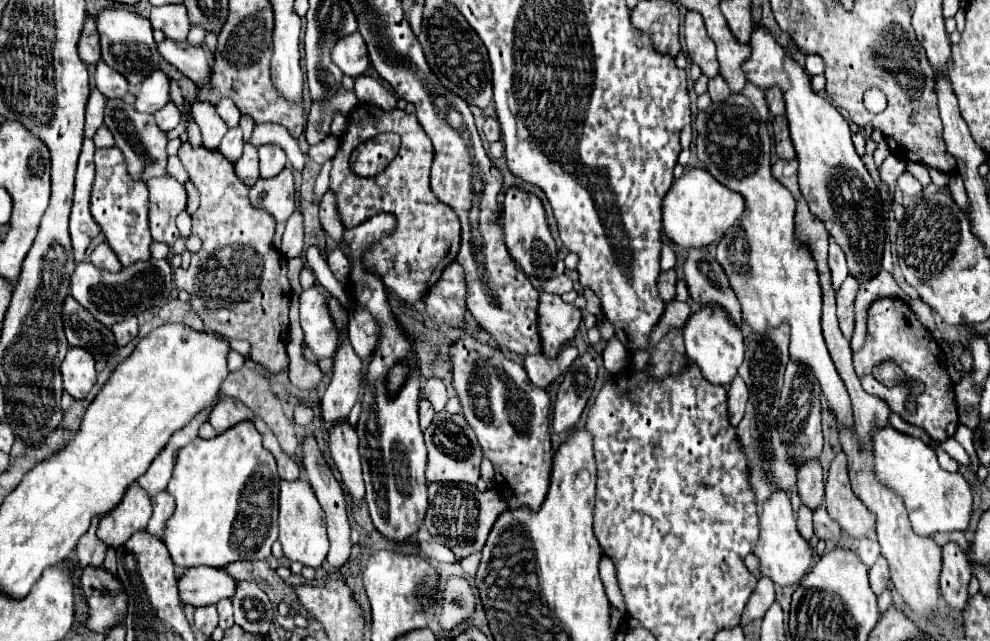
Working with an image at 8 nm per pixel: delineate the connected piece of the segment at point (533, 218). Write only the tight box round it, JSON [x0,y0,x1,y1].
[503,187,557,279]

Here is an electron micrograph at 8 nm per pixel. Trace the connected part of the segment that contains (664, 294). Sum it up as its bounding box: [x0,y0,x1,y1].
[657,269,677,301]

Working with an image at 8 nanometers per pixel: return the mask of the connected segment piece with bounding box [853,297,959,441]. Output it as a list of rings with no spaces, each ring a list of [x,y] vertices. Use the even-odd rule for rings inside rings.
[[[877,297],[871,305],[869,305],[869,311],[867,311],[867,341],[865,345],[853,353],[853,365],[855,365],[855,371],[861,379],[861,385],[867,393],[871,395],[877,395],[881,399],[887,401],[887,405],[897,411],[905,421],[925,429],[929,433],[929,437],[933,441],[947,441],[949,437],[955,435],[955,429],[959,425],[959,413],[957,413],[957,405],[955,405],[955,393],[953,393],[953,383],[949,379],[949,373],[947,373],[947,359],[945,359],[945,353],[943,349],[937,345],[937,341],[933,339],[931,331],[927,327],[921,325],[921,321],[915,317],[915,313],[909,309],[909,305],[897,297]],[[885,361],[893,361],[897,363],[909,379],[917,381],[923,385],[923,393],[915,399],[915,401],[909,401],[909,391],[905,385],[899,385],[899,387],[885,387],[883,383],[879,383],[875,377],[873,377],[873,369]]]

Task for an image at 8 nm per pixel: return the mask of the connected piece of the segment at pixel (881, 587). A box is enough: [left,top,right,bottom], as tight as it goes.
[869,557,889,595]

